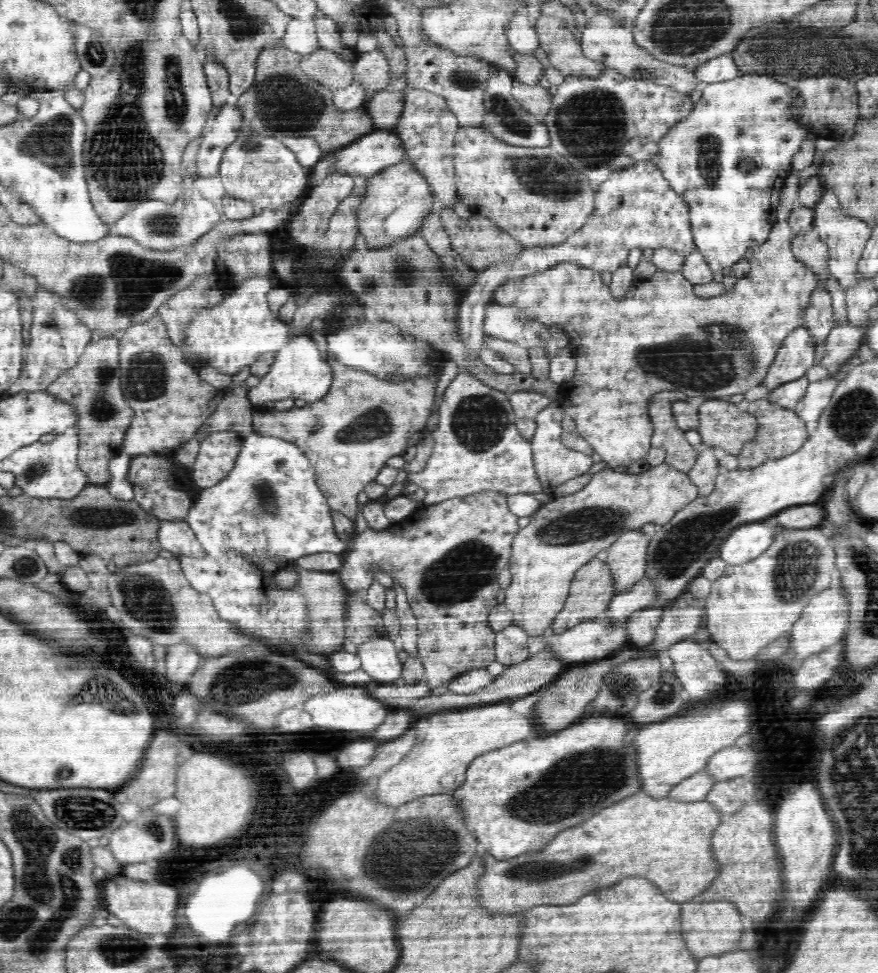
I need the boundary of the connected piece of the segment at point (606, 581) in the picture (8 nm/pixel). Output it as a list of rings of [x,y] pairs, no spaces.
[[[596,557],[591,559],[577,570],[576,576],[574,576],[572,582],[569,584],[569,594],[565,600],[565,604],[557,614],[553,624],[550,625],[550,630],[552,630],[554,635],[557,635],[580,624],[580,622],[600,616],[607,609],[609,602],[615,594],[616,581],[612,577],[612,569],[610,569],[608,563]]]

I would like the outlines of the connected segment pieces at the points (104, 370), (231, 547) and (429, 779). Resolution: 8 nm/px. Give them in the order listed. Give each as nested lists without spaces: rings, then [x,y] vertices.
[[[102,335],[96,344],[87,343],[79,362],[47,389],[78,409],[77,461],[78,468],[87,476],[88,485],[105,486],[110,482],[108,463],[121,452],[123,438],[134,419],[134,409],[127,404],[121,390],[121,352],[116,335]]]
[[[253,431],[243,437],[234,468],[212,487],[206,488],[188,510],[186,521],[208,556],[204,554],[200,560],[178,556],[185,577],[196,590],[210,594],[220,618],[236,624],[242,634],[262,638],[266,644],[282,650],[288,646],[300,646],[302,638],[312,628],[310,624],[306,626],[306,622],[310,622],[310,616],[306,616],[306,602],[296,592],[276,588],[274,574],[306,555],[322,552],[343,554],[348,550],[348,544],[336,536],[332,510],[317,485],[314,467],[294,443]]]
[[[499,700],[498,704],[484,703],[480,705],[480,708],[468,707],[435,711],[432,716],[422,717],[422,720],[418,720],[410,728],[416,738],[416,744],[396,766],[392,766],[390,770],[381,774],[376,793],[380,795],[380,801],[392,805],[410,802],[411,799],[420,798],[422,795],[452,793],[462,786],[468,765],[472,764],[477,756],[531,736],[532,728],[534,728],[534,722],[528,722],[524,716],[512,712],[510,702],[506,702],[506,700]]]

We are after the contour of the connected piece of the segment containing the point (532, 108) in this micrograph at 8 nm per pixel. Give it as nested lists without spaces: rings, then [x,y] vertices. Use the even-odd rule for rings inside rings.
[[[513,80],[514,100],[530,114],[533,114],[540,122],[546,118],[552,106],[552,97],[548,89],[544,89],[539,84],[528,86],[517,80]]]

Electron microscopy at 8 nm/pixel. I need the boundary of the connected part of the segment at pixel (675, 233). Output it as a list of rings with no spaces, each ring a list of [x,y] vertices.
[[[654,160],[641,161],[632,166],[614,171],[609,177],[598,186],[596,190],[596,212],[594,212],[585,225],[580,230],[570,235],[566,242],[555,243],[550,246],[532,246],[522,248],[515,257],[511,259],[502,259],[475,276],[474,286],[468,290],[458,306],[458,338],[462,341],[463,348],[466,348],[470,354],[478,354],[484,345],[485,332],[484,314],[488,303],[493,301],[494,290],[502,281],[510,278],[524,278],[528,274],[534,274],[535,271],[544,271],[559,262],[573,262],[598,272],[614,272],[620,266],[627,262],[629,252],[632,248],[652,248],[666,247],[675,250],[686,256],[697,246],[694,244],[692,226],[689,221],[689,208],[683,201],[682,195],[669,185],[662,174],[660,167]]]

